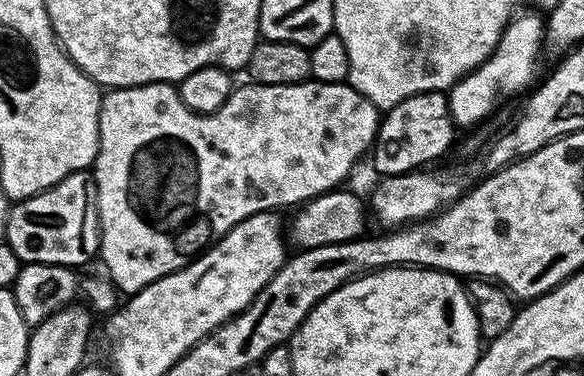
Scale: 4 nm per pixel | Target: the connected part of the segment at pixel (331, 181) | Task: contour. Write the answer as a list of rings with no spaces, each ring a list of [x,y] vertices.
[[[311,79],[301,85],[257,85],[247,83],[233,88],[228,102],[216,113],[195,113],[182,103],[179,88],[167,81],[135,85],[129,89],[108,89],[100,98],[100,118],[98,131],[100,142],[94,168],[91,170],[96,182],[96,214],[100,220],[100,252],[99,260],[104,260],[108,268],[107,280],[121,294],[131,295],[142,291],[150,283],[162,279],[171,273],[177,273],[183,265],[194,257],[199,257],[209,245],[220,240],[229,233],[242,219],[255,213],[283,210],[283,205],[299,206],[301,203],[323,193],[331,193],[333,189],[343,186],[344,180],[352,173],[352,168],[360,161],[360,156],[373,148],[376,132],[380,129],[381,110],[376,109],[358,90],[347,83],[322,83]]]

